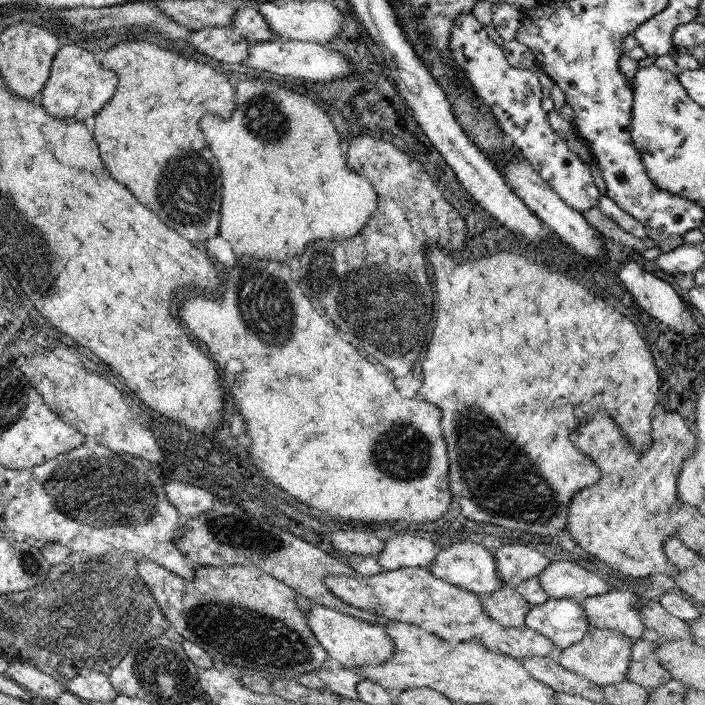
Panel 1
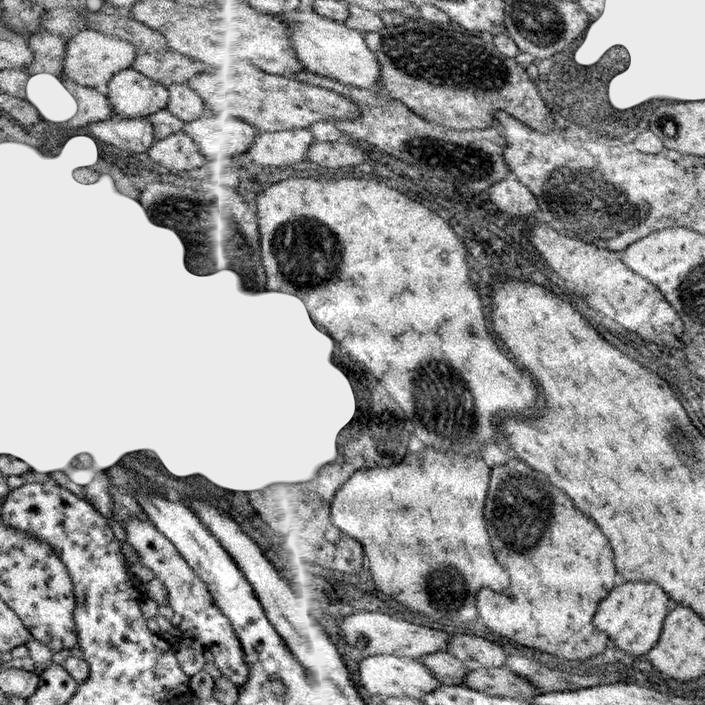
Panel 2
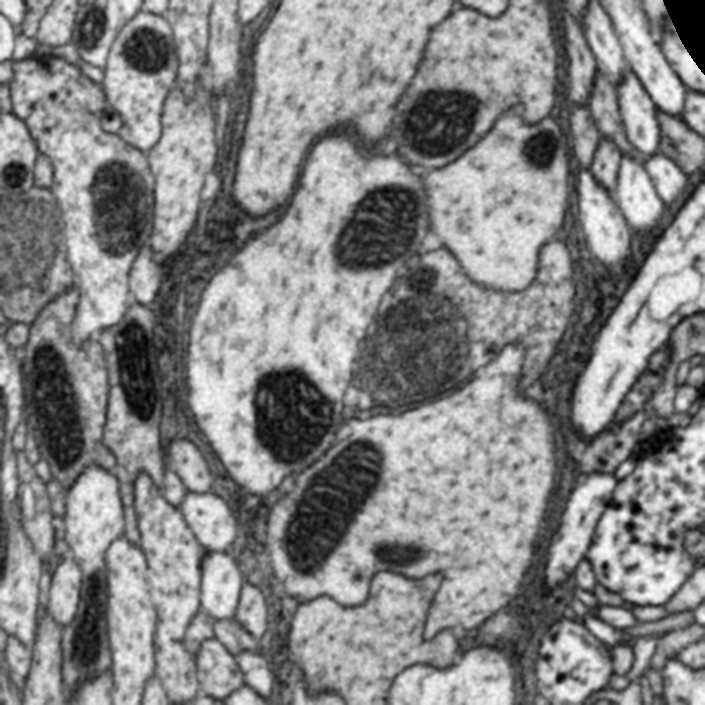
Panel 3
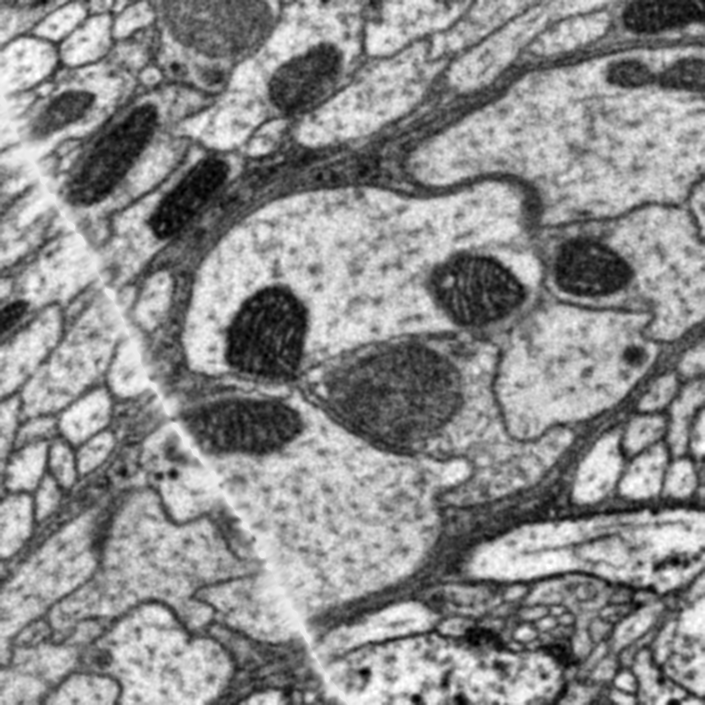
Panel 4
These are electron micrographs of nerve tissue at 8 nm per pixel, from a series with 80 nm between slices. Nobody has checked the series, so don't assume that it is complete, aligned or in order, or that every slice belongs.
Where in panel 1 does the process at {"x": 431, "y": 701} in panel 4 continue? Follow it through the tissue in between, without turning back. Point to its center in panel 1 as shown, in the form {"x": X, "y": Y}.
{"x": 577, "y": 43}

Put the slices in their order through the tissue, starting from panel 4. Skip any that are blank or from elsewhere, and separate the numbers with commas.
4, 3, 2, 1

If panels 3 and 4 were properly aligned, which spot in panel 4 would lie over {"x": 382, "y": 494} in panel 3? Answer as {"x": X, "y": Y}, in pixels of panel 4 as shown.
{"x": 259, "y": 460}

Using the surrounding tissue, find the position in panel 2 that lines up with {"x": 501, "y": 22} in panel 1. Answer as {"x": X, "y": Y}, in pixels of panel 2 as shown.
{"x": 211, "y": 691}

